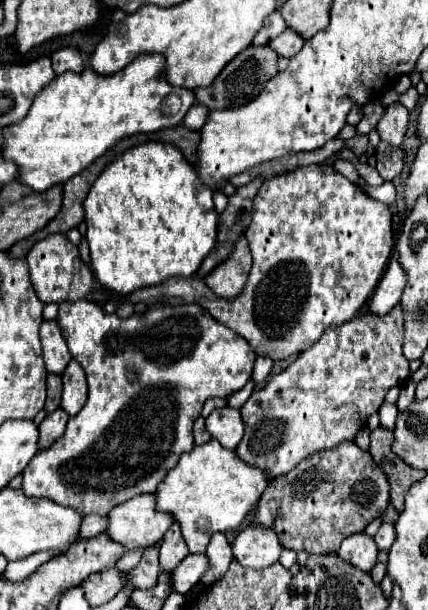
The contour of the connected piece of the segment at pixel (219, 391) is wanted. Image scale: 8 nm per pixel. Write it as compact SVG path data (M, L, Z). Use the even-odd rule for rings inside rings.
M75 301L75 303L61 303L59 305L59 315L57 315L57 323L63 331L63 337L67 339L67 345L71 349L71 355L75 361L81 363L81 367L85 369L87 375L87 385L89 385L89 399L85 403L85 407L69 419L67 429L63 433L61 439L57 439L49 449L41 449L33 461L25 467L23 471L23 493L27 497L47 497L53 499L61 505L69 505L75 507L79 513L89 515L89 513L97 513L97 515L107 515L113 507L117 507L117 503L125 503L127 499L141 495L141 493L155 493L155 487L159 487L159 483L163 483L167 471L171 471L171 467L175 467L175 463L179 461L181 453L187 453L193 449L193 423L195 419L201 415L203 403L209 397L229 397L231 393L239 391L245 387L245 383L251 379L253 375L253 365L255 365L255 351L253 347L235 331L227 329L225 325L221 325L219 321L215 321L211 317L211 313L207 309L203 309L201 305L165 305L165 307L153 307L147 309L145 315L133 315L129 319L119 319L115 313L107 315L103 313L103 309L97 303L91 301Z

